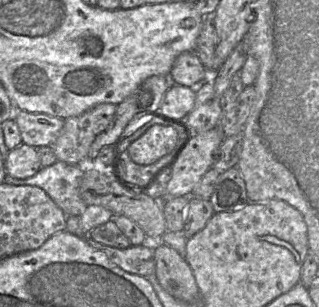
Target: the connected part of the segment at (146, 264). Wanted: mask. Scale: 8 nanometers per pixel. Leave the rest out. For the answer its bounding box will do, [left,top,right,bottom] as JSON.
[85,236,155,276]

